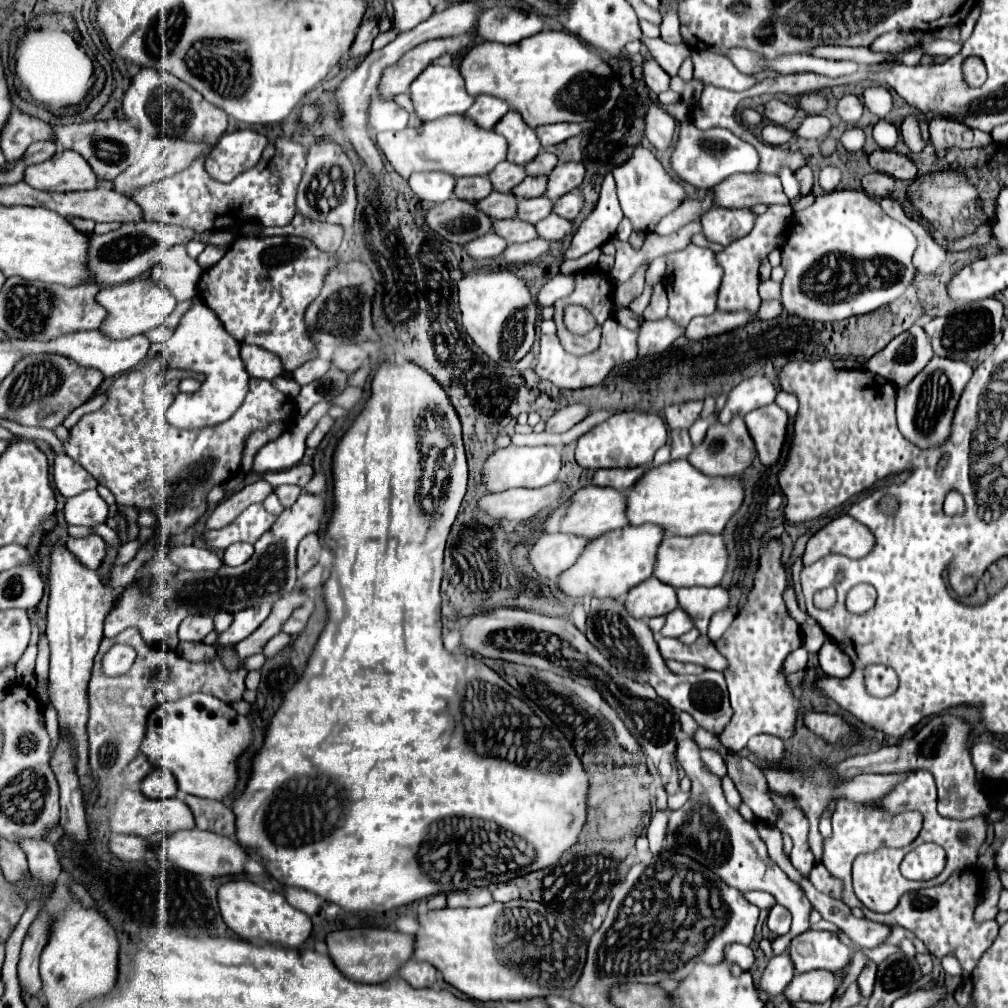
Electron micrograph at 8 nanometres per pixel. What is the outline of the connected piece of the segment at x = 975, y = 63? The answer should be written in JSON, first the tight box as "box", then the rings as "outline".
{"box":[964,58,986,86],"outline":[[[968,58],[964,62],[964,76],[972,86],[980,86],[986,80],[986,68],[980,58]]]}

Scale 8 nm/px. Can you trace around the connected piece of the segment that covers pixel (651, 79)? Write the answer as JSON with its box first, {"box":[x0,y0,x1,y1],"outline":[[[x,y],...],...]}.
{"box":[644,64,670,94],"outline":[[[656,64],[656,74],[654,74],[654,68],[644,68],[644,80],[648,82],[648,88],[654,90],[656,94],[668,90],[668,82],[670,82],[670,76]]]}

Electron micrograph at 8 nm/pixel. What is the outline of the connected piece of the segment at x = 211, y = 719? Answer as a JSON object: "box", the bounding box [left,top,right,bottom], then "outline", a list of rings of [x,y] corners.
{"box":[142,694,254,800],"outline":[[[192,694],[178,702],[160,704],[148,720],[142,754],[158,768],[170,768],[184,794],[224,800],[238,784],[238,758],[254,742],[250,722],[230,704],[208,694]]]}

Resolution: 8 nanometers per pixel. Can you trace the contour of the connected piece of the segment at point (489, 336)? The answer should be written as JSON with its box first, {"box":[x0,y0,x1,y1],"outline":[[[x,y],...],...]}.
{"box":[458,270,538,364],"outline":[[[494,270],[494,272],[472,272],[468,276],[464,276],[458,282],[458,306],[462,312],[462,324],[468,332],[468,336],[474,340],[474,344],[494,362],[504,364],[502,358],[502,350],[500,350],[500,338],[502,338],[502,328],[508,322],[508,318],[514,312],[524,312],[524,332],[528,338],[530,334],[530,342],[526,342],[526,350],[532,348],[534,342],[534,324],[538,318],[538,306],[534,302],[534,298],[530,296],[530,290],[526,288],[524,280],[520,280],[514,272],[510,270]]]}

